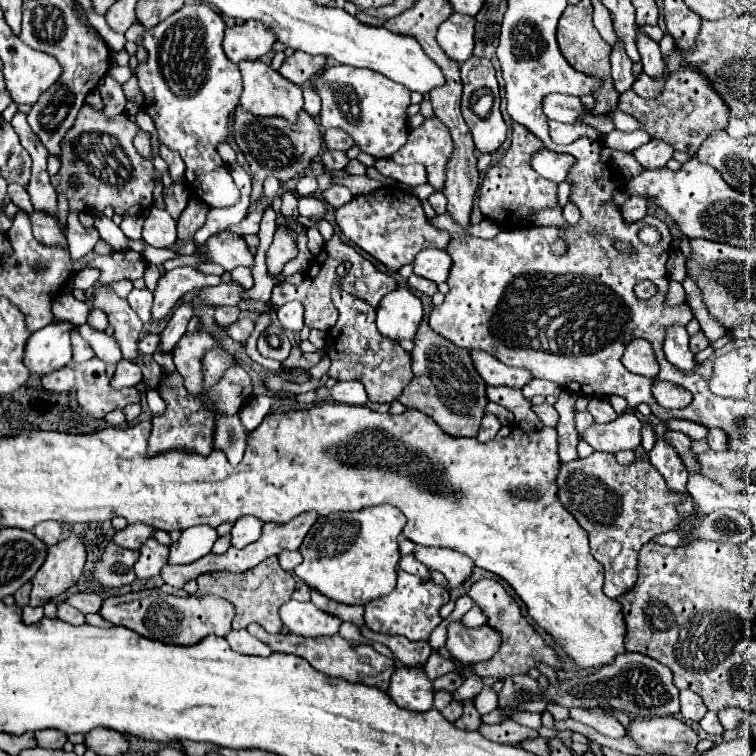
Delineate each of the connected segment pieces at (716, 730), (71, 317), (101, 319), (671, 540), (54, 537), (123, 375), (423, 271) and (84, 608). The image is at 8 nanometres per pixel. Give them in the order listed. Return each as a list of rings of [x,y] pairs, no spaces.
[[[706,713],[704,715],[704,719],[700,721],[700,727],[706,731],[706,733],[710,733],[710,735],[722,735],[724,733],[724,729],[722,729],[722,725],[720,725],[720,721],[718,721],[718,715],[716,713]]]
[[[66,289],[64,293],[60,291],[58,295],[52,297],[52,313],[58,321],[70,321],[74,325],[84,325],[88,311],[90,307],[84,301],[74,299],[70,289]]]
[[[92,309],[90,311],[90,317],[88,317],[88,325],[94,327],[94,329],[98,329],[98,331],[104,331],[108,327],[108,317],[102,311]]]
[[[670,531],[670,533],[662,533],[658,535],[656,539],[652,539],[652,543],[656,545],[668,545],[668,547],[676,547],[682,543],[682,537],[678,537],[680,533],[678,531]]]
[[[46,521],[46,523],[40,523],[34,527],[34,533],[36,537],[40,537],[48,547],[58,543],[60,541],[60,535],[62,535],[62,525],[58,521]]]
[[[122,359],[116,367],[116,375],[112,379],[112,387],[114,389],[124,389],[124,387],[136,387],[138,381],[142,381],[142,371],[140,365],[134,361],[126,361]]]
[[[424,249],[414,259],[414,273],[424,279],[430,279],[438,285],[448,279],[450,267],[452,267],[450,255],[440,249]]]
[[[76,593],[68,599],[68,603],[76,609],[80,609],[84,615],[98,613],[102,607],[102,597],[98,593]]]

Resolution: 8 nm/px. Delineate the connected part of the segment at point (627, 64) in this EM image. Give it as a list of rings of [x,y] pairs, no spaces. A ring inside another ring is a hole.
[[[618,41],[618,45],[612,49],[612,79],[614,79],[614,89],[616,93],[624,93],[632,87],[634,77],[632,77],[632,61],[624,51],[622,41]]]

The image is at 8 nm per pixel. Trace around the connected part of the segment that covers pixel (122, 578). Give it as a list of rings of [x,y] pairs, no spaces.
[[[112,541],[106,547],[106,553],[96,565],[96,579],[104,587],[124,587],[130,585],[136,575],[134,575],[134,563],[138,559],[140,551],[130,551],[130,549],[120,549],[120,545],[114,545]]]

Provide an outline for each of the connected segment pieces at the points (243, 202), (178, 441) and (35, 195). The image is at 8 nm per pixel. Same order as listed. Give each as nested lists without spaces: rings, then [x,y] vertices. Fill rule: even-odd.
[[[232,163],[230,165],[230,173],[232,175],[238,175],[238,189],[240,189],[240,199],[236,205],[230,205],[226,209],[218,209],[218,207],[212,207],[210,213],[208,213],[208,219],[206,223],[196,235],[194,235],[194,241],[200,245],[200,243],[206,243],[214,233],[220,233],[220,231],[226,231],[230,225],[234,223],[240,223],[246,213],[248,213],[248,207],[250,207],[250,175],[238,165],[238,163]]]
[[[162,373],[160,377],[160,387],[158,387],[160,397],[166,401],[166,413],[160,417],[152,419],[152,433],[148,439],[148,457],[180,449],[188,453],[198,453],[198,455],[210,455],[212,453],[212,433],[214,433],[214,417],[200,403],[198,397],[190,395],[186,387],[182,385],[182,377],[178,373]]]
[[[18,111],[10,123],[12,123],[14,131],[18,133],[22,147],[26,147],[26,151],[32,157],[32,177],[30,177],[30,183],[26,185],[32,205],[34,205],[34,209],[42,209],[56,217],[56,189],[52,187],[48,171],[46,171],[48,151],[38,141],[38,137],[32,133],[24,113]]]

